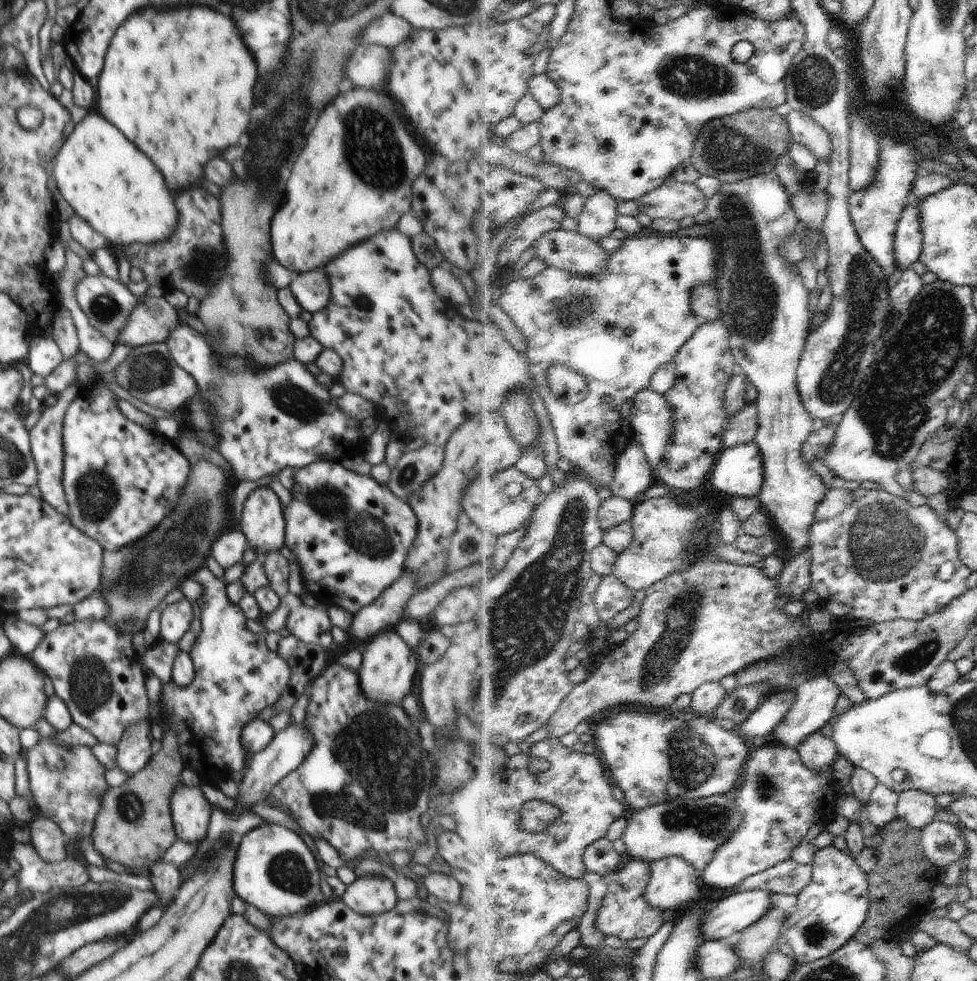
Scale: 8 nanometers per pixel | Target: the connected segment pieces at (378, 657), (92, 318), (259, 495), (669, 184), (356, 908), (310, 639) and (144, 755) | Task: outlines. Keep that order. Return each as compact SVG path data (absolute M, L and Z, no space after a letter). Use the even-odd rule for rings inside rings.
M386 629L370 638L362 655L363 660L357 674L361 690L369 700L396 705L402 702L404 696L411 694L410 688L414 684L419 660L416 651L410 649L394 629Z
M87 274L75 285L75 298L80 309L88 321L101 334L104 334L110 341L115 342L117 335L126 325L132 310L139 302L126 285L122 285L118 279L112 279L105 275L88 276Z
M269 486L250 492L238 529L258 554L280 551L285 544L286 516L278 496Z
M669 177L663 186L638 200L642 202L641 212L649 215L653 221L680 221L696 217L706 212L709 206L709 199L700 183L684 183L673 177Z
M372 876L358 877L340 899L353 912L365 916L389 912L398 902L393 879Z
M317 604L314 608L305 605L298 606L296 610L289 612L285 627L302 642L316 644L330 651L333 638L327 608L323 604Z
M150 720L127 727L120 743L116 746L116 767L126 775L139 772L151 758L150 744L154 740L149 733Z

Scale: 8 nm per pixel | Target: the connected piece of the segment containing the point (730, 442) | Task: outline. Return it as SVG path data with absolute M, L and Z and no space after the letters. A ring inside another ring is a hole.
M756 400L740 415L732 418L727 425L727 434L724 438L725 449L740 447L756 441L760 431L759 402Z

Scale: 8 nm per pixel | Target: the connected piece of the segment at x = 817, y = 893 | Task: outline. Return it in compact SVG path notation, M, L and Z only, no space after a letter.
M830 846L819 850L812 866L814 868L813 882L798 896L797 910L792 912L792 916L785 925L785 936L797 965L823 960L844 949L854 940L871 913L871 878L856 858L838 850L836 846Z

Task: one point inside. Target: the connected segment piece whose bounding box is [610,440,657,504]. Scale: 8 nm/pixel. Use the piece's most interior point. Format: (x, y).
(635, 478)

